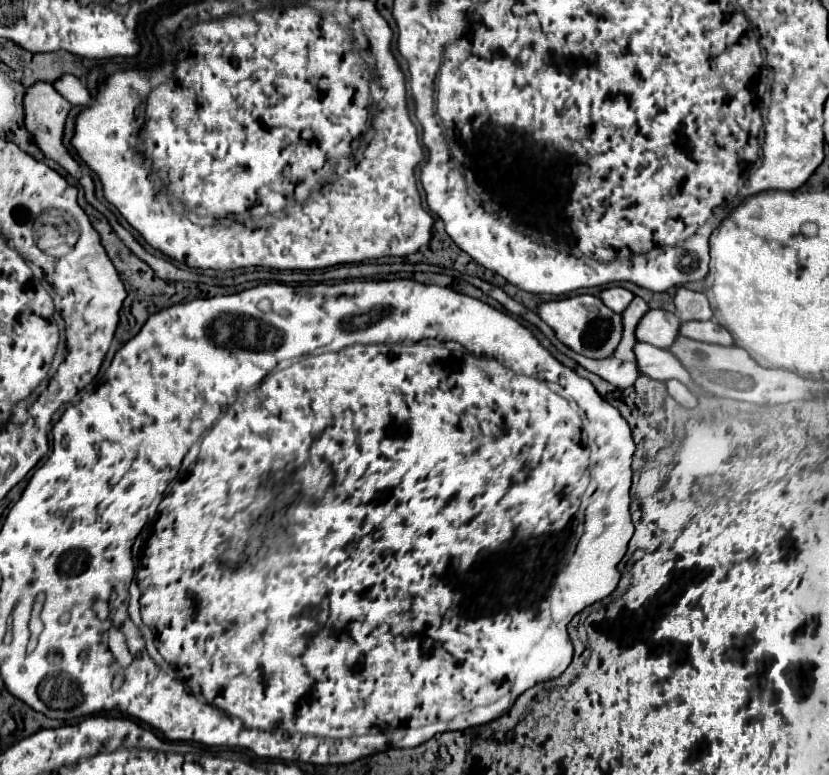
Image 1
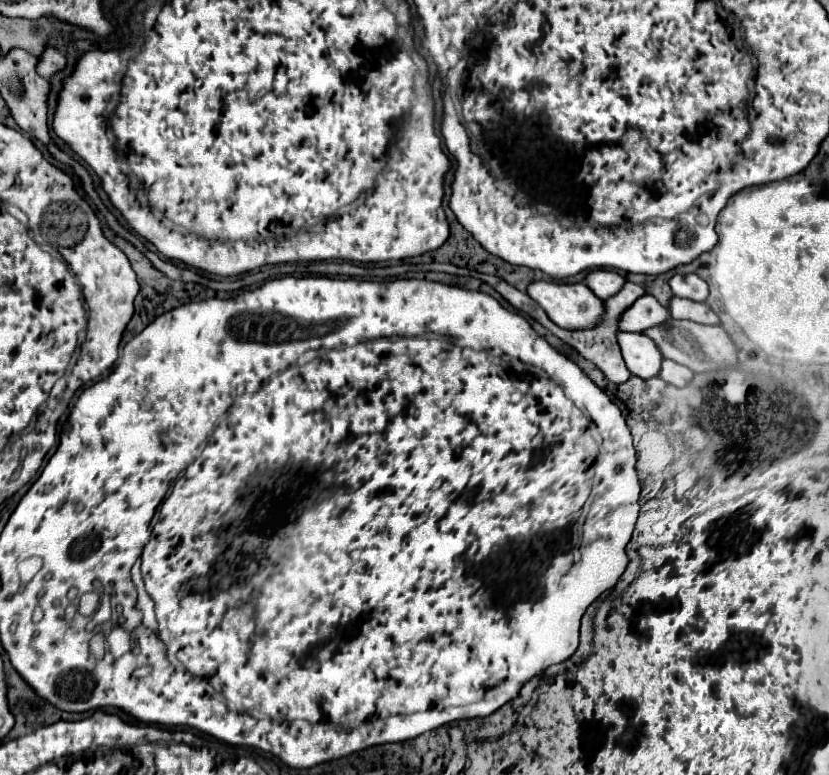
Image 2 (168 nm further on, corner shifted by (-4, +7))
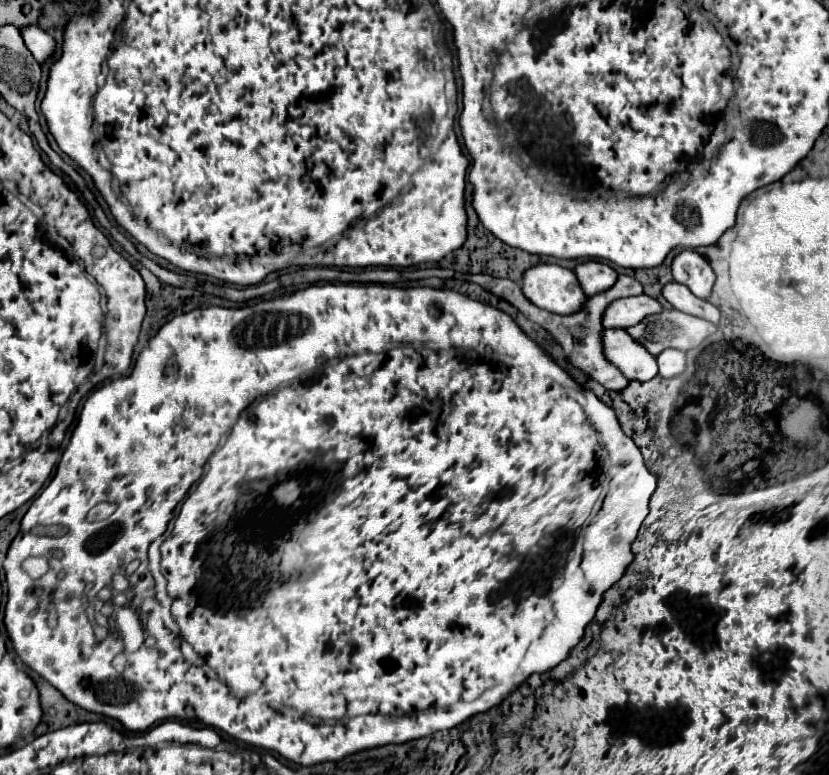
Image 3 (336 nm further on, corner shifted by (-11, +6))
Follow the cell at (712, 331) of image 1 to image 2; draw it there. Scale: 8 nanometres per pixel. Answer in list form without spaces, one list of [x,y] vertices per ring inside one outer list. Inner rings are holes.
[[[671,297],[669,313],[671,307],[673,307],[673,319],[689,319],[705,325],[719,325],[719,317],[705,303],[697,303],[683,297]]]

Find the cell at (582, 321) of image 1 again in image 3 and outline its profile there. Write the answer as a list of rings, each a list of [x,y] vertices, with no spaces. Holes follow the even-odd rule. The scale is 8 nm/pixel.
[[[540,264],[524,272],[522,292],[532,304],[560,316],[580,310],[588,300],[576,274],[558,264]]]

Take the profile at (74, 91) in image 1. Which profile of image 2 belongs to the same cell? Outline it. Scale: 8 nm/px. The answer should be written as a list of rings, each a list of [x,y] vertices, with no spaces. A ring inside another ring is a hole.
[[[45,47],[41,57],[37,59],[37,73],[43,75],[45,79],[49,79],[51,75],[55,75],[57,71],[61,71],[65,67],[65,55],[61,51],[57,51],[55,47]]]

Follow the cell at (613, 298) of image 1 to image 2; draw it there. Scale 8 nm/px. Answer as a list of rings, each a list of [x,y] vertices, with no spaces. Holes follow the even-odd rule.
[[[597,269],[597,271],[589,271],[587,273],[587,287],[599,297],[599,299],[607,299],[609,295],[617,293],[623,283],[625,277],[615,273],[615,271],[607,271],[607,269]]]

